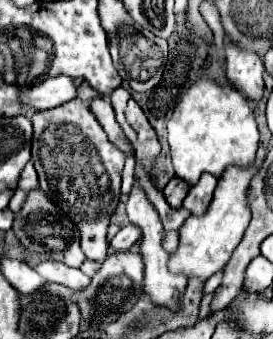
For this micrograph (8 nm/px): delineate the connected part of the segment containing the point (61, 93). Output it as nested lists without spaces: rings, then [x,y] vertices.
[[[56,76],[32,86],[32,90],[24,92],[20,100],[24,100],[26,104],[32,104],[38,110],[50,110],[66,104],[76,96],[78,96],[78,88],[74,80],[70,76]]]

